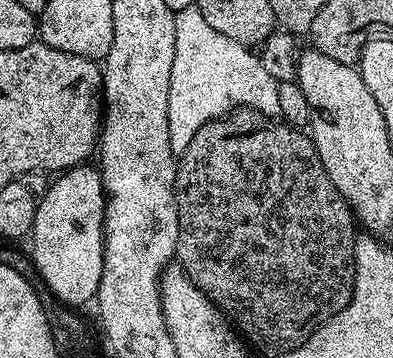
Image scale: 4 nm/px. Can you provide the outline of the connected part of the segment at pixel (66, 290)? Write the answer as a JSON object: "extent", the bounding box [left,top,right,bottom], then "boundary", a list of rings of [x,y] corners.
{"extent":[29,166,105,306],"boundary":[[[80,166],[69,168],[56,175],[47,185],[47,193],[41,198],[37,212],[33,218],[33,226],[29,233],[31,248],[29,255],[35,262],[35,269],[41,278],[53,290],[53,294],[62,304],[80,306],[96,299],[99,294],[99,283],[103,273],[103,206],[105,193],[103,177],[98,167]]]}

